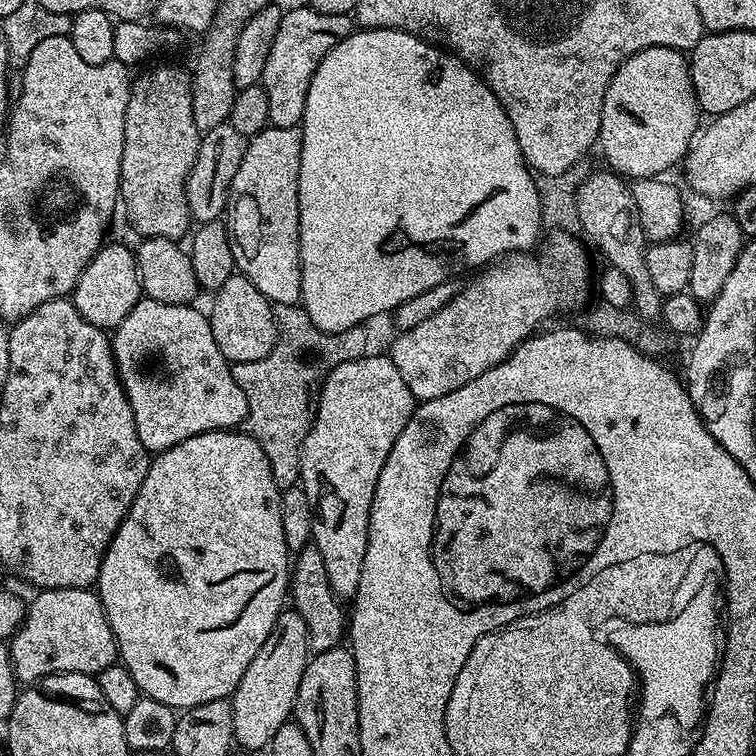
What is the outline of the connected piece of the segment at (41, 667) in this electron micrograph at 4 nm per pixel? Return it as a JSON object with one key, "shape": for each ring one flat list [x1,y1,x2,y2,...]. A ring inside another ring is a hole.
{"shape":[[46,588,35,594,37,596,32,601,27,601,20,627,10,637,12,673,21,685,34,684,41,676,76,672,79,668,93,668,98,674,106,670,106,666,117,663,116,639,99,595,92,588]]}

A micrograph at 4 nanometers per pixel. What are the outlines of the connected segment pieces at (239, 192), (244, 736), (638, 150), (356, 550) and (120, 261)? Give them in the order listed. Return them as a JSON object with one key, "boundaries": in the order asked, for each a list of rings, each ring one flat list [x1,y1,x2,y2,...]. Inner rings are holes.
{"boundaries":[[[278,126,263,128,257,136,251,137,248,140,248,145,246,146,246,154,242,154,242,166,238,166,238,174,234,174,234,182,232,183,231,190,228,191,228,202,230,207,227,209,226,216,226,227,228,230,228,235,232,237,232,253,234,254,234,262,236,263,236,272,239,275,245,276,250,282,254,282,254,286,258,286,258,290,267,300,271,300,273,305,279,304,290,304,297,305,300,301,300,291,302,290,302,270,300,269,300,211,298,210,298,170,300,169,300,159,302,158,302,134,300,133,299,127,291,128,290,126]],[[294,610,281,611,276,624,270,630,262,650,254,654,254,662,246,666,242,682,238,682,230,701,233,710,233,734,235,743,244,748,264,748,271,745,274,734,283,724,289,723,296,707,298,686,310,659,308,631,302,614]],[[643,48,618,66,606,98,602,102,602,126,598,148,608,159,607,167,629,181,663,177,667,168,681,163,687,156,702,124,702,113,692,85,690,60,678,48]],[[369,354,342,362,323,377,323,384,320,401,314,404,316,420,314,416,304,435,304,445,300,447,299,483,312,503,312,544,322,554,322,562,326,562,326,574,334,594,340,601,348,602,355,597,362,578,362,562,366,558,370,530,370,506,374,502,378,474,382,474,382,466,386,466,386,458,390,450,394,450,398,434,402,434,406,422,410,422,414,401,410,386,402,382,398,366,394,366,387,355]],[[105,243,104,247,96,251,86,270,82,270,70,299,86,322,105,330,115,330,142,299,135,251,124,244]]]}

